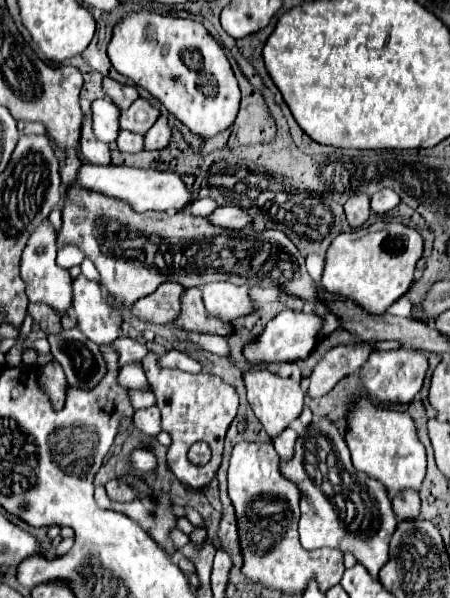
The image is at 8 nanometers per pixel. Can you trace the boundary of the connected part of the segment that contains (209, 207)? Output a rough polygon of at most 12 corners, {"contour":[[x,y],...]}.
{"contour":[[215,200],[189,202],[181,212],[207,216],[217,208]]}

